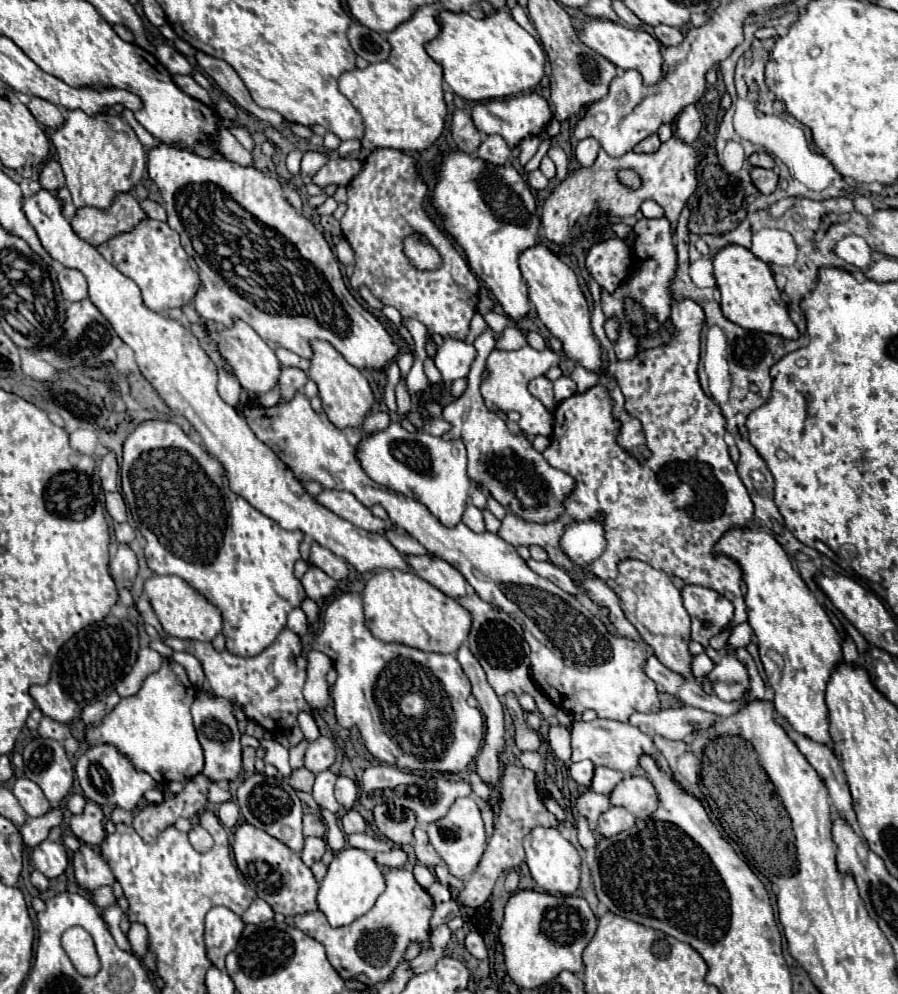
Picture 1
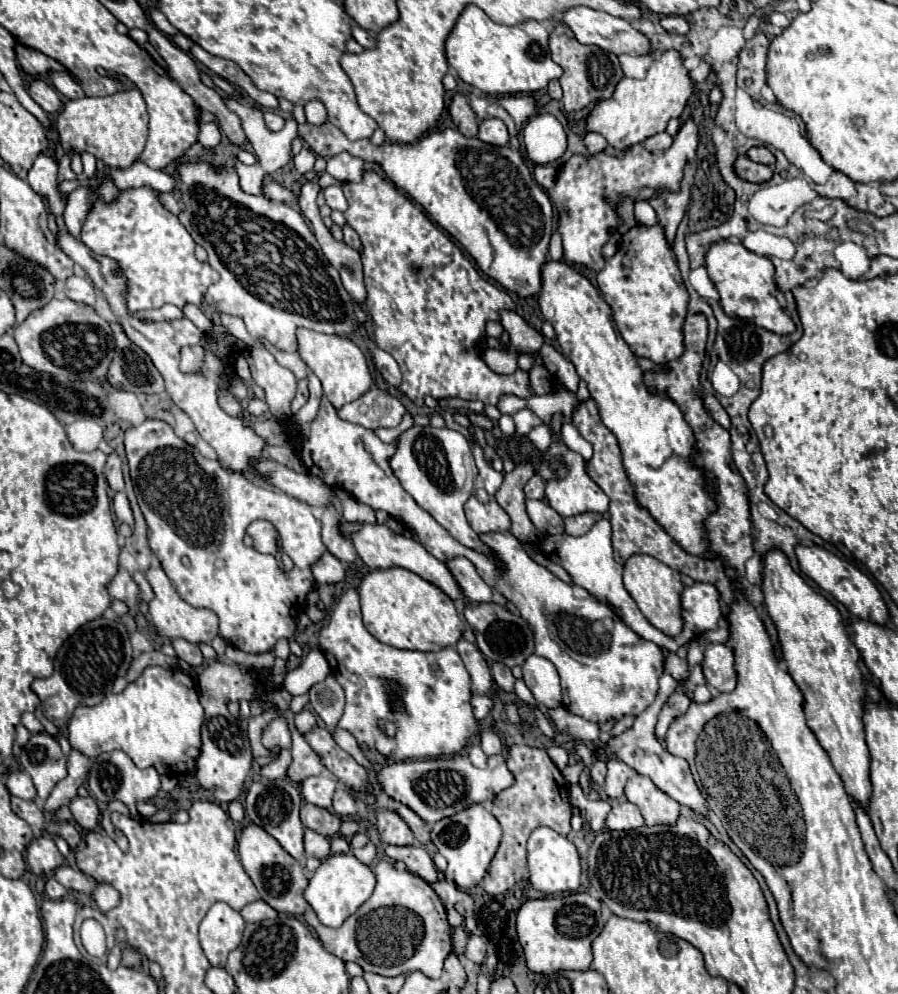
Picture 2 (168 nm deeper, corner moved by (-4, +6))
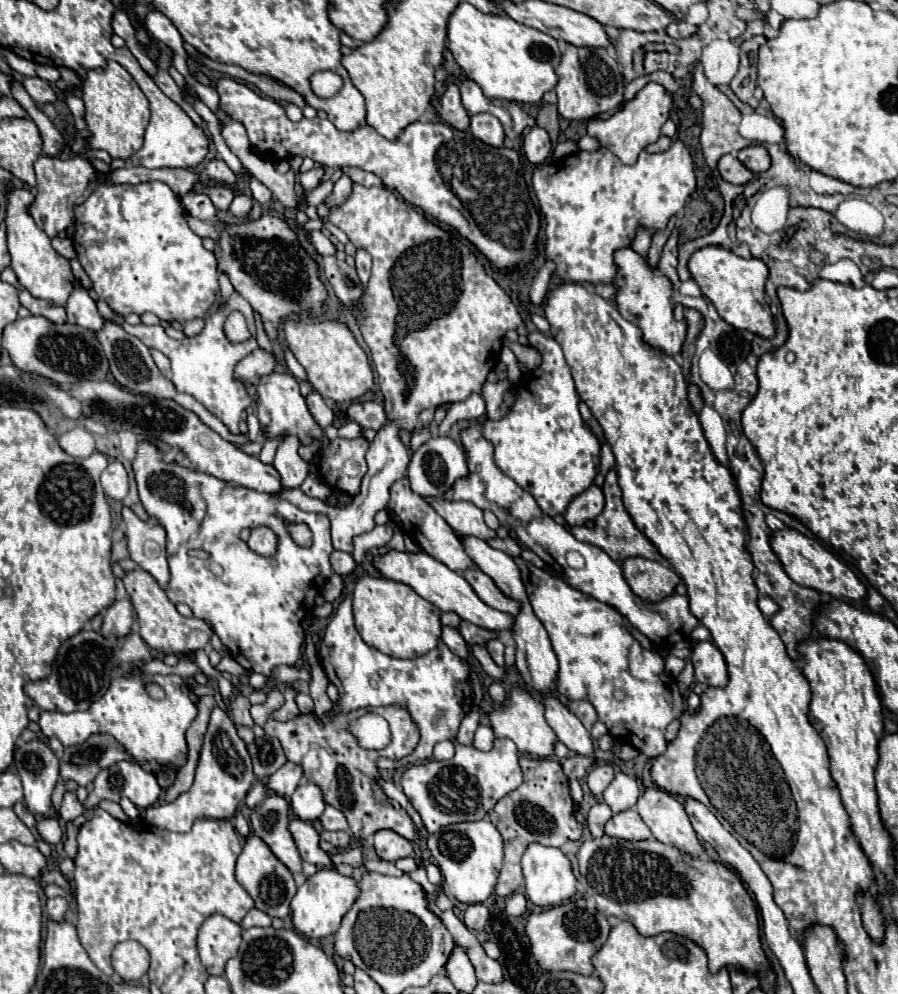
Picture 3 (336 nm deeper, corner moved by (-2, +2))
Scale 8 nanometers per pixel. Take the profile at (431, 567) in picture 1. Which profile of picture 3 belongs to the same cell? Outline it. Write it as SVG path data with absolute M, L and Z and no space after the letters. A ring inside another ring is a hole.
M467 569L463 571L463 579L473 587L473 591L477 593L477 597L487 603L493 609L499 609L503 613L509 615L517 615L519 611L519 603L515 603L513 599L507 599L493 583L493 579L489 579L485 573L481 573L479 569Z

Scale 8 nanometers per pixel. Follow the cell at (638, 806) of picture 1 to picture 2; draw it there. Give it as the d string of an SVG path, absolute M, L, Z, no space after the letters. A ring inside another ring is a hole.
M635 775L633 779L629 779L625 787L625 797L639 807L649 827L671 825L681 815L681 805L645 775Z

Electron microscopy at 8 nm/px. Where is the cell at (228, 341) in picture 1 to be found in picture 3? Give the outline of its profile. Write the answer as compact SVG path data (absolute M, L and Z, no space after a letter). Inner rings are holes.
M271 373L261 377L257 383L257 393L259 393L257 415L259 415L261 427L267 431L267 437L287 433L287 435L297 435L301 443L311 443L313 439L321 439L325 445L329 441L323 437L323 429L317 427L317 423L313 421L305 405L305 399L299 393L299 383L291 373Z

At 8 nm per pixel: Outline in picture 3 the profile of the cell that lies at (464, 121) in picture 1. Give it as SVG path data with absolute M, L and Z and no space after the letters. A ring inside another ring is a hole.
M449 83L447 91L441 97L441 119L459 131L469 131L469 113L465 111L459 95L459 87Z

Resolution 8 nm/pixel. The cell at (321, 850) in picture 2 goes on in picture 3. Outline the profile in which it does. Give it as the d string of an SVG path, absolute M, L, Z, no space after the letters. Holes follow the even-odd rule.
M291 819L289 831L297 843L297 849L299 849L303 861L309 861L309 863L317 865L319 869L331 865L329 855L319 847L319 833L313 827L313 823L301 821L301 819Z

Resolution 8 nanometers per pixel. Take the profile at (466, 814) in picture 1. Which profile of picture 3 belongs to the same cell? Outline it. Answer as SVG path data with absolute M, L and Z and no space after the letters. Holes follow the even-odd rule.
M489 819L453 823L427 837L427 845L443 875L443 889L457 901L471 905L483 903L495 889L503 863L503 839Z

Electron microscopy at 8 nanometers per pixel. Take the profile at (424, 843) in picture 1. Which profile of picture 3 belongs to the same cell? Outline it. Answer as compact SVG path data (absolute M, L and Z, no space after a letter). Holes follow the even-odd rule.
M367 707L367 709L351 711L349 715L337 715L333 719L329 719L329 713L327 713L323 721L325 721L325 727L319 727L319 723L313 715L299 715L291 721L285 721L285 723L275 721L275 719L267 719L263 729L267 735L277 737L285 749L287 759L293 763L299 763L305 771L305 777L323 789L325 803L343 811L357 841L367 839L369 835L373 835L379 829L391 829L391 831L403 835L405 839L415 841L417 829L415 829L411 817L401 807L379 803L373 795L375 779L365 775L365 773L377 773L377 767L375 767L377 757L403 757L409 751L409 747L401 745L401 741L413 741L413 745L417 745L419 735L417 735L417 727L413 727L413 721L409 719L409 713L401 707L375 707L375 709ZM363 711L377 713L383 719L387 719L387 723L391 727L391 741L393 741L387 749L367 751L359 745L357 737L349 731L349 723L355 717L363 715ZM341 777L343 777L343 791L339 791Z

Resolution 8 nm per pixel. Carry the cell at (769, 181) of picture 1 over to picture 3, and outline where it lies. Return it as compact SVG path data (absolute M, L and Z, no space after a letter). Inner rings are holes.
M723 155L719 159L719 173L725 181L733 183L733 185L745 185L749 181L755 179L755 173L749 171L737 157L733 155Z

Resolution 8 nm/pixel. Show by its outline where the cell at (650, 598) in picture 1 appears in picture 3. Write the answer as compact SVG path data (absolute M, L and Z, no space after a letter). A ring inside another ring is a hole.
M643 557L627 559L623 563L623 575L631 591L639 599L649 603L657 603L669 597L675 591L677 583L681 581L681 577L673 569Z

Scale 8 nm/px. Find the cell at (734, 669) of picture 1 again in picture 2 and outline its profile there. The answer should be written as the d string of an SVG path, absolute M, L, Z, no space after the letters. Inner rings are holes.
M709 643L703 653L703 675L707 685L715 687L721 693L729 693L737 685L735 673L735 655L733 649L725 643Z

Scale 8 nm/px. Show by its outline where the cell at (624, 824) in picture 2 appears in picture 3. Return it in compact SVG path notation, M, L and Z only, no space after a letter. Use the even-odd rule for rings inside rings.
M627 809L613 815L605 823L605 833L617 839L627 839L627 841L641 841L651 837L649 827L645 827L643 819L637 815L635 809Z

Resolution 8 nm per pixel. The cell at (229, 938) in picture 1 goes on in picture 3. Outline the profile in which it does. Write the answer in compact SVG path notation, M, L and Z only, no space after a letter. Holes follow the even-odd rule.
M211 915L203 921L197 935L197 949L201 963L209 971L209 975L223 975L225 963L241 945L241 927L239 923L227 919L225 915Z

